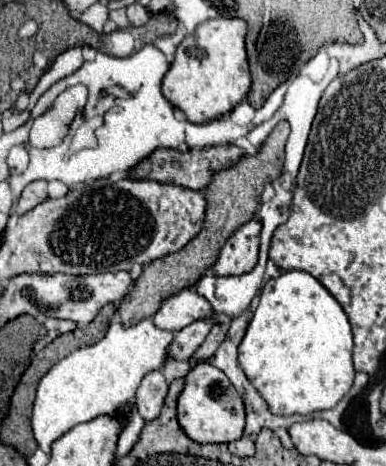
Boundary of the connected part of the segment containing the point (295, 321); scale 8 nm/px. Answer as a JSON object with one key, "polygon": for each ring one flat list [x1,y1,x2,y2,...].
{"polygon":[[300,270,284,272,266,282,238,354,244,374,252,380,252,386,264,396,270,412,276,412,276,416,308,416,312,412,334,408,350,390,356,374,352,366,352,332,346,312,312,274]]}

